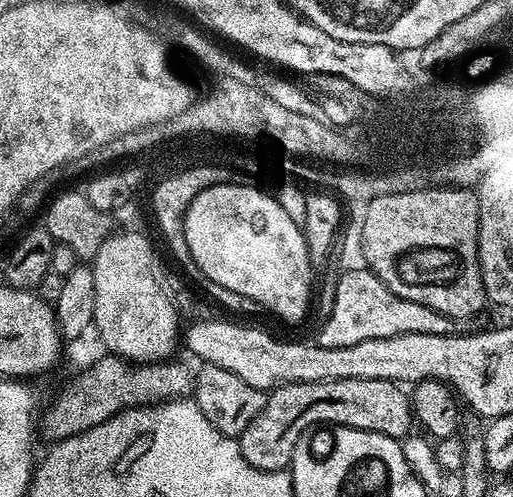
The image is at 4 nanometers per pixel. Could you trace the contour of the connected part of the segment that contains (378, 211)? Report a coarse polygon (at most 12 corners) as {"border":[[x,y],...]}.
{"border":[[464,186],[367,202],[360,244],[375,276],[392,240],[478,258],[478,202]]}

